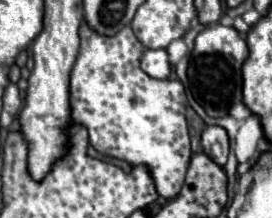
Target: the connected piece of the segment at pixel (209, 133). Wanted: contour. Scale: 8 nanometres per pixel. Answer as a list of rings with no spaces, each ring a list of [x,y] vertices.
[[[206,127],[202,133],[202,149],[208,157],[212,157],[218,165],[224,167],[228,159],[228,135],[222,127]]]

